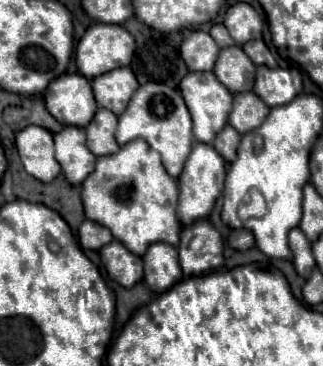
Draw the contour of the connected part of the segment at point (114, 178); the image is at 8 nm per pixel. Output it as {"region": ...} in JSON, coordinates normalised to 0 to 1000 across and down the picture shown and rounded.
{"region":[[[418,380],[375,402],[362,423],[325,423],[300,434],[300,467],[263,489],[257,511],[257,560],[269,598],[288,598],[294,609],[313,609],[350,631],[350,648],[381,664],[412,697],[449,697],[455,675],[467,664],[505,658],[523,669],[551,669],[560,642],[560,609],[548,604],[542,566],[548,566],[548,495],[517,478],[505,462],[498,429],[486,413],[474,413],[443,380]]]}

